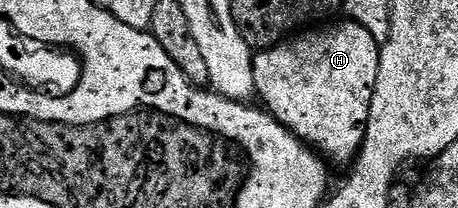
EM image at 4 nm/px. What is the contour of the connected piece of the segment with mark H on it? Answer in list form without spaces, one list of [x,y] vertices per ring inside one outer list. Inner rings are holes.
[[[344,19],[341,25],[333,29],[324,28],[328,27],[309,28],[295,39],[285,39],[272,49],[259,50],[252,58],[254,87],[256,97],[264,100],[263,108],[272,114],[279,125],[286,126],[301,143],[311,147],[329,162],[337,161],[347,166],[355,162],[360,146],[364,144],[370,103],[378,83],[382,46],[374,39],[374,35],[370,35],[370,31],[366,31],[366,27],[351,19]]]

